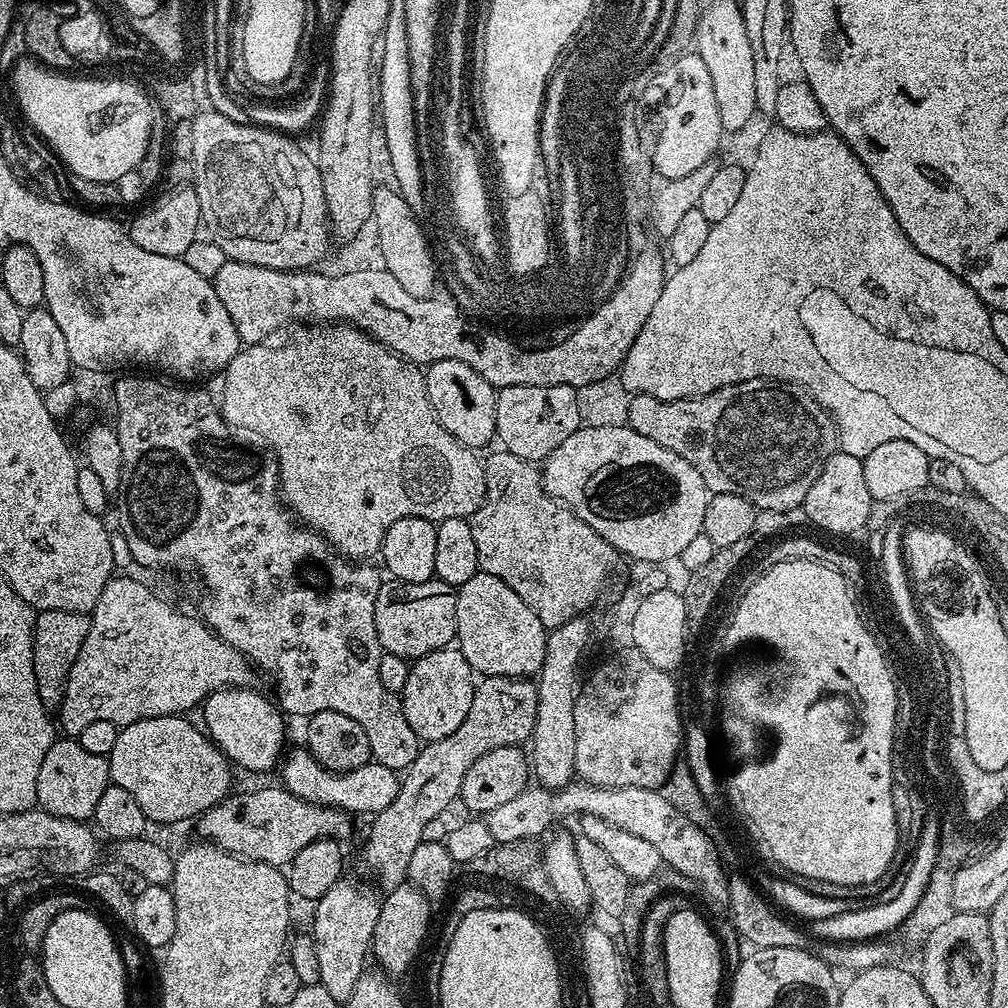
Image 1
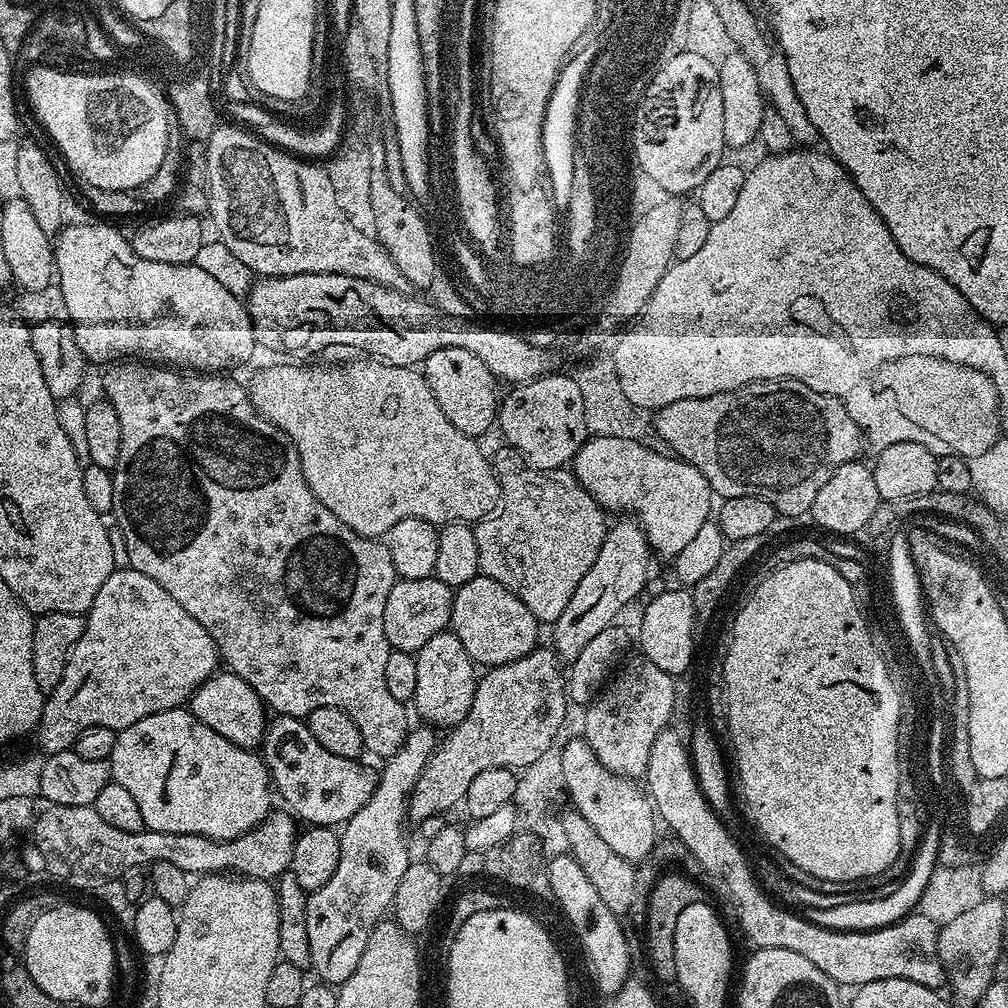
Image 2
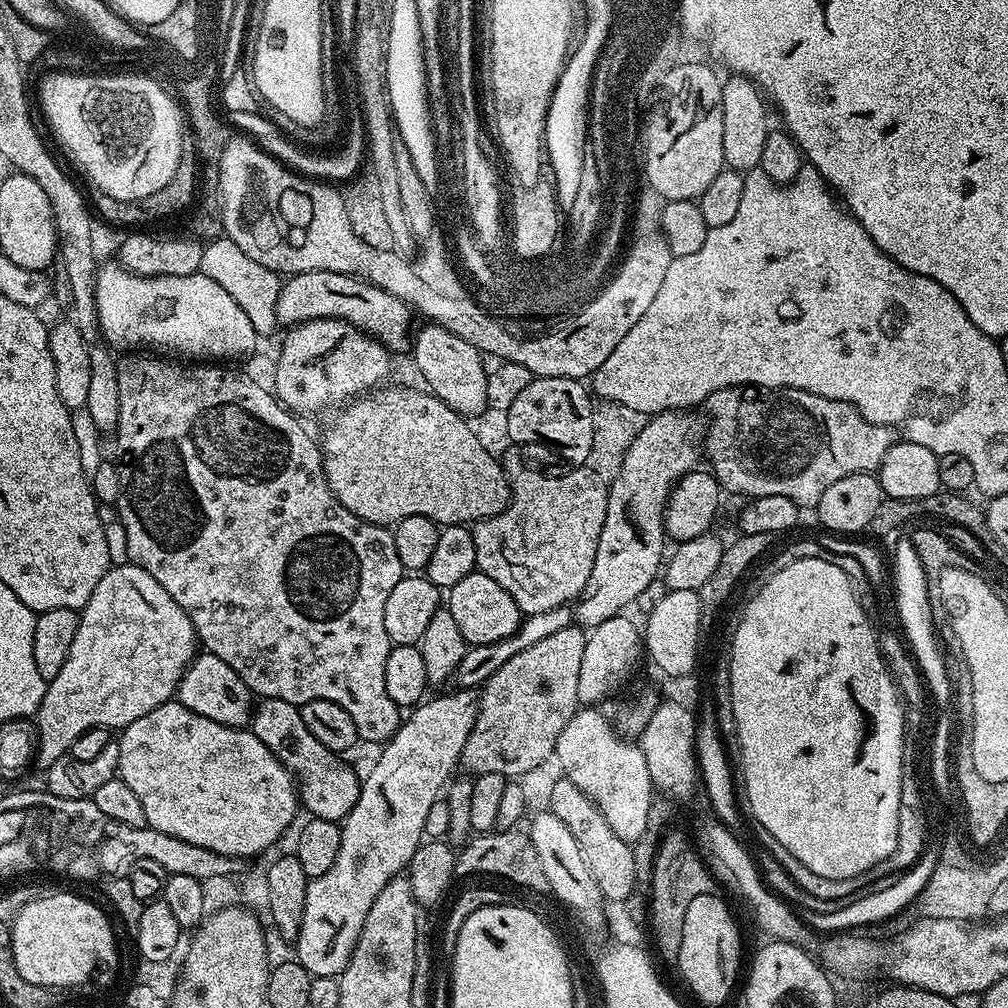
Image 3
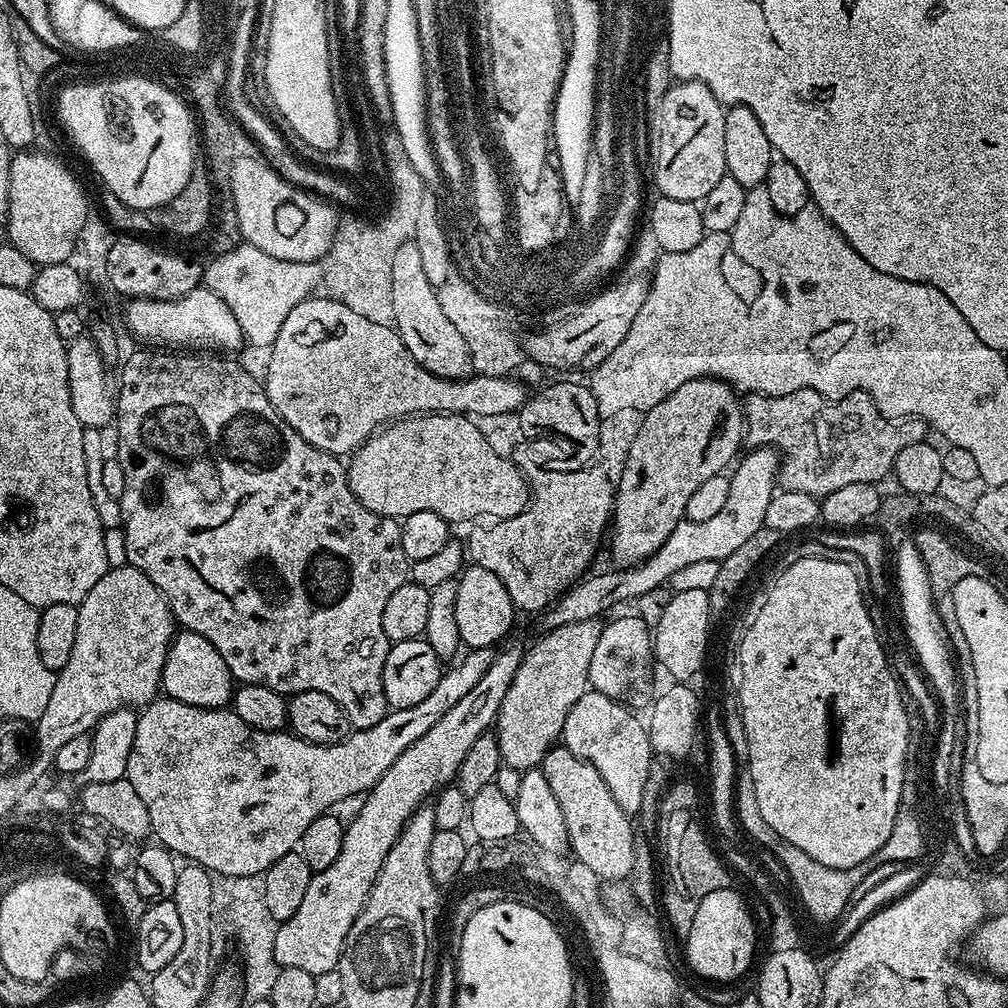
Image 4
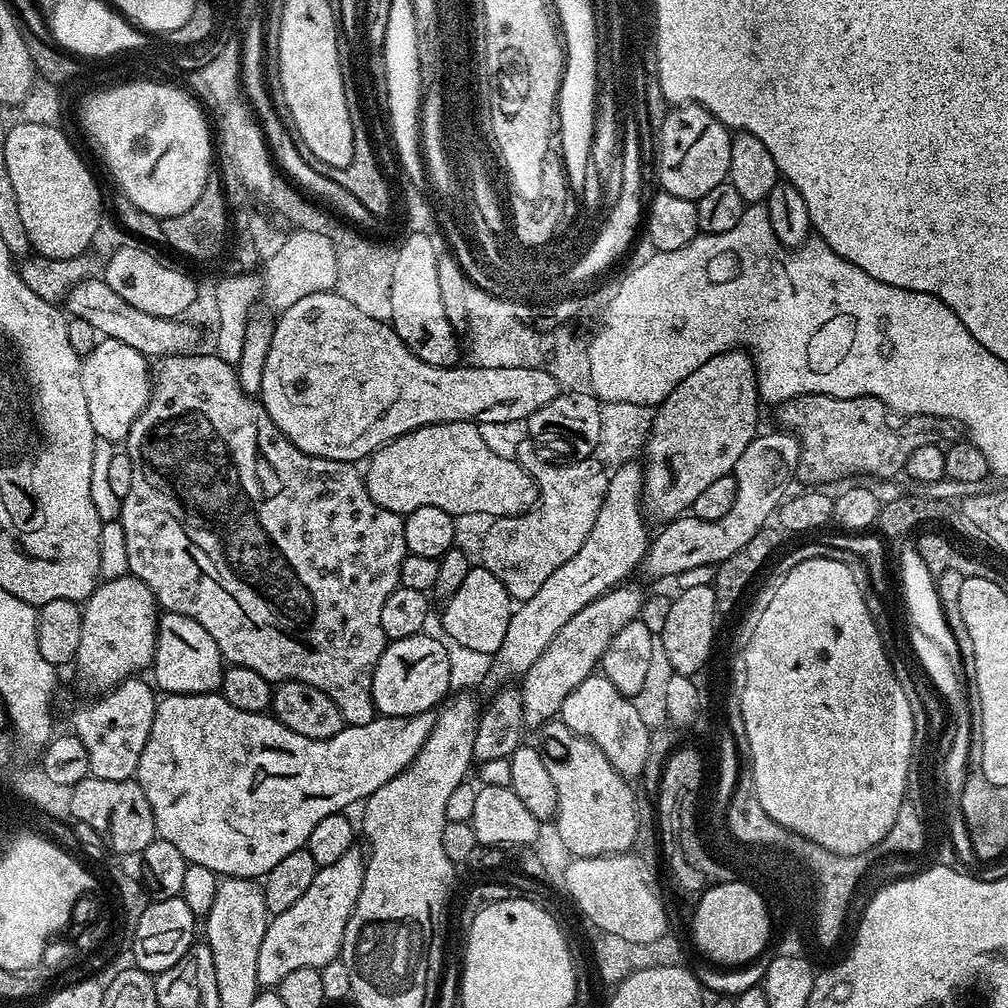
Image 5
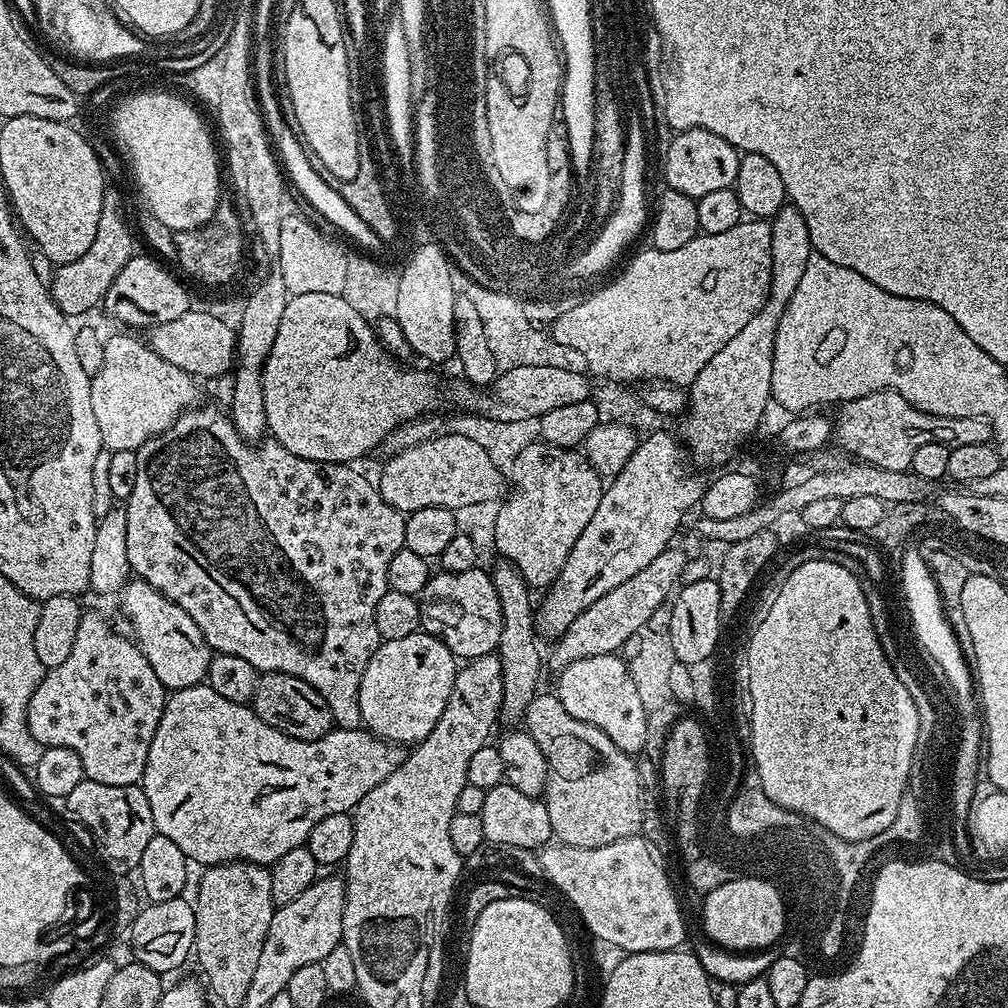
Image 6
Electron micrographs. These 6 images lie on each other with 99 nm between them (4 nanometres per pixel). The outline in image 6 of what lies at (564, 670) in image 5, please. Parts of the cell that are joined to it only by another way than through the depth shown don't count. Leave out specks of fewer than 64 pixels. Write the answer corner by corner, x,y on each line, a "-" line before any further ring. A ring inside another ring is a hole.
668,547
654,558
654,562
650,562
650,566
646,566
646,570
638,570
634,578
626,578
622,586
614,586
610,594
602,594
598,602
586,606
586,610
582,610
582,614
578,614
578,618
574,618
574,622
570,622
568,629
555,641
556,649
552,652
554,669
564,669
582,658
594,658
598,654
619,653
632,634
647,629
650,614
666,603
681,583
680,575
690,556
676,547

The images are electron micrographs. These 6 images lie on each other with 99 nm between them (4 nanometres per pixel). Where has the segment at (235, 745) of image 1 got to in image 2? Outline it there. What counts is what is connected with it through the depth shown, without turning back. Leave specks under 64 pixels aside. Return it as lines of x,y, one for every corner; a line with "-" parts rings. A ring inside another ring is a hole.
217,670
200,683
190,697
190,711
194,718
198,718
198,722
210,726
214,734
222,734
222,738
253,750
261,747
270,719
266,705
258,693
242,678
227,670

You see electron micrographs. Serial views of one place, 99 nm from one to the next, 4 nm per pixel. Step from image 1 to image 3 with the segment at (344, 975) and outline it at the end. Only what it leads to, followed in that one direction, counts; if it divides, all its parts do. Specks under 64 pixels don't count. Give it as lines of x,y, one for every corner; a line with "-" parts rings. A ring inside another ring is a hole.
460,688
455,691
436,696
433,700
425,699
403,717
400,729
379,749
380,757
373,762
368,777
363,777
358,802
340,824
342,843
338,845
334,866
330,866
326,874
309,879
306,910
294,941
294,956
311,976
338,978
344,973
354,954
358,934
362,934
366,914
370,914
370,906
374,906
374,898
378,898
386,885
407,869
425,839
426,813
436,800
441,799
446,785
453,779
452,771
460,764
460,756
474,730
480,709
480,692
477,689

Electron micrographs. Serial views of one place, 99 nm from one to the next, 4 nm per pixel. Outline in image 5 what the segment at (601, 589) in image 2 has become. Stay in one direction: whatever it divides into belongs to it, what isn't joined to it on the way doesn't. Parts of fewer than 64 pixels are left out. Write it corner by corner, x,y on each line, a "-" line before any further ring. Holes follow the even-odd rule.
733,350
723,352
722,354
710,358
702,366
698,366
698,370
694,370
694,374
690,374
686,378
682,378
682,382
678,382
678,386
674,386
674,390
670,390
670,394
655,409
655,417
652,429
649,430
646,451
643,453
642,467
644,469
644,495
642,497
642,507
649,517
652,516
659,522
667,522
675,520
677,516
683,516
689,511
694,502
694,498
698,498
698,494
702,494
702,490
706,490
706,486
710,486
710,482
714,482
717,478
729,475
735,469
738,458
742,458
742,450
746,450
746,446
750,446
750,442
758,435
758,427
756,423
760,420
760,408
762,409
762,401
760,391
756,385
756,366
753,357
744,350

